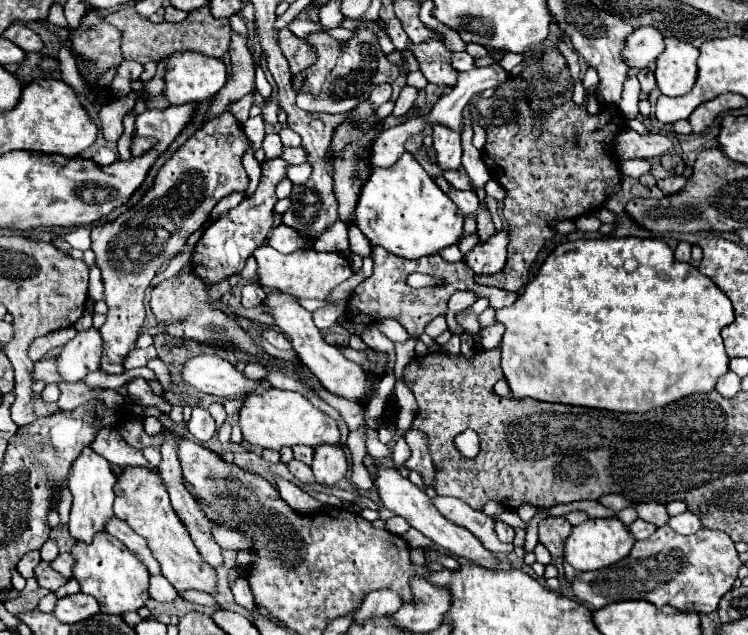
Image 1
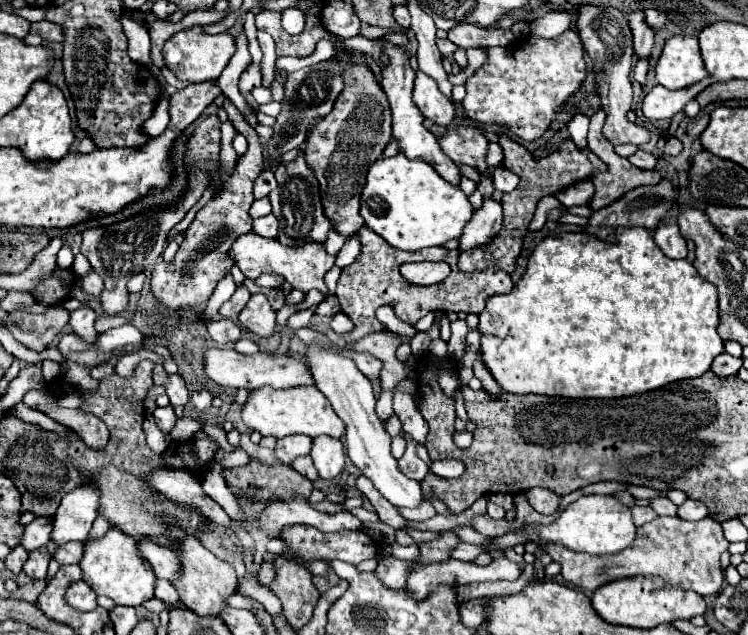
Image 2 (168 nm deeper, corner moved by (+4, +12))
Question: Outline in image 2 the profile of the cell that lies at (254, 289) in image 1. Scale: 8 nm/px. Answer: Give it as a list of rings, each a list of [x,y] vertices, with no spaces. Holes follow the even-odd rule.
[[[237,286],[237,290],[235,290],[235,294],[219,308],[219,314],[223,316],[223,318],[227,318],[227,320],[233,320],[233,322],[237,322],[237,316],[239,316],[239,312],[245,308],[245,304],[249,302],[249,290],[245,288],[245,286]]]

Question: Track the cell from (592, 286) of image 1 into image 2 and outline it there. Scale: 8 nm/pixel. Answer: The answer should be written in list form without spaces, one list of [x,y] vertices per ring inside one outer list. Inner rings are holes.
[[[617,228],[615,230],[615,236],[617,236],[617,244],[607,244],[607,242],[601,242],[601,240],[595,240],[593,236],[587,236],[583,232],[567,232],[567,234],[561,234],[561,236],[555,236],[555,238],[545,238],[543,242],[537,244],[537,248],[533,250],[533,254],[529,256],[529,266],[525,270],[525,274],[521,276],[521,280],[513,286],[513,290],[509,294],[495,294],[495,296],[489,296],[487,298],[487,304],[485,304],[485,310],[479,314],[479,332],[483,334],[481,338],[481,358],[483,358],[483,364],[485,368],[491,372],[491,376],[499,382],[499,386],[503,388],[503,392],[509,392],[509,394],[543,394],[543,396],[563,396],[563,398],[623,398],[623,396],[631,396],[631,394],[643,394],[643,392],[649,392],[649,390],[655,390],[659,386],[665,386],[669,382],[677,382],[677,380],[685,380],[685,378],[697,378],[701,374],[705,374],[715,356],[719,356],[725,348],[723,348],[723,340],[719,338],[717,334],[717,324],[719,324],[719,308],[717,308],[717,292],[715,292],[715,286],[713,284],[707,284],[707,280],[701,280],[697,276],[697,270],[693,264],[689,264],[687,260],[671,260],[667,258],[659,246],[653,242],[651,238],[651,232],[645,230],[645,228]]]

